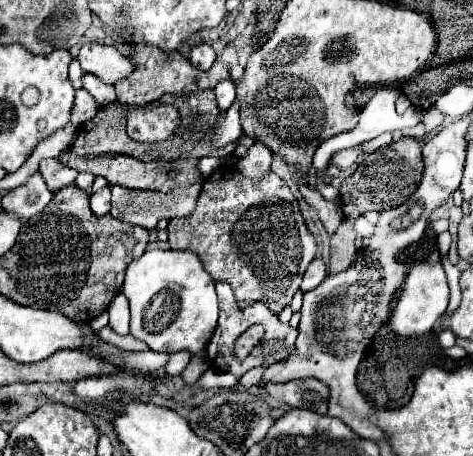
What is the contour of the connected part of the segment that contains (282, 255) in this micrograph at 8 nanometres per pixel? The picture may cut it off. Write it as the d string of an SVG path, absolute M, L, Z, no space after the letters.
M221 167L205 181L197 201L197 209L185 219L169 221L169 245L173 251L189 249L197 253L205 271L215 281L227 281L231 285L237 295L239 307L263 301L273 313L279 313L291 303L293 295L299 291L301 277L317 251L315 239L305 227L303 217L299 213L299 203L291 197L291 193L283 191L285 185L275 173L269 173L259 183L251 183L235 167Z

